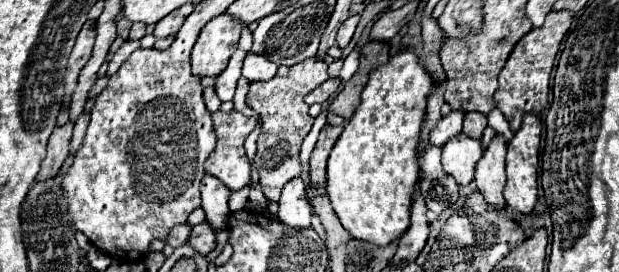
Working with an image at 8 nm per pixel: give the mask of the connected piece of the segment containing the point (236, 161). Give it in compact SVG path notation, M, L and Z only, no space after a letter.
M235 109L231 113L215 111L213 113L213 127L215 127L215 133L217 133L217 147L213 149L213 153L205 161L205 171L209 175L217 177L221 183L225 183L231 191L247 187L249 181L251 181L251 163L249 163L249 159L245 155L243 143L245 143L247 135L253 131L255 119L253 117L245 117L239 111L235 111Z

